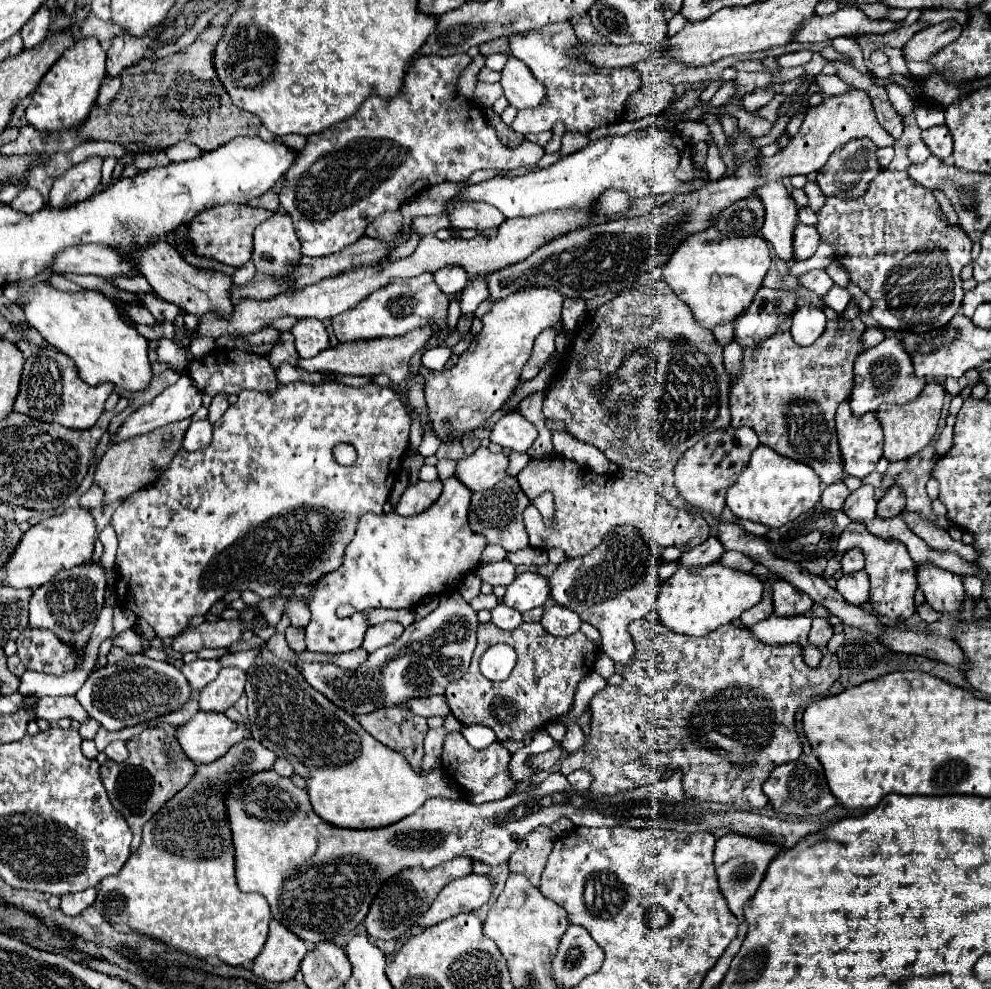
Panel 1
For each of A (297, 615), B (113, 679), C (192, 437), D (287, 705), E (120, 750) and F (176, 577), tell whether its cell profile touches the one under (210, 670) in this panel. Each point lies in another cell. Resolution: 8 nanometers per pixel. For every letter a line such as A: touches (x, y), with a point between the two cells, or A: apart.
A: apart
B: touches (186, 679)
C: apart
D: apart
E: apart
F: apart

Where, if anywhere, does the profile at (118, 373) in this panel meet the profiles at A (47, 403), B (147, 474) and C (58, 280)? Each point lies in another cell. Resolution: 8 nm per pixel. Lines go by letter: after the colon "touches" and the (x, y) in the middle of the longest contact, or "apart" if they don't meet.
A: touches (78, 369)
B: apart
C: touches (63, 290)

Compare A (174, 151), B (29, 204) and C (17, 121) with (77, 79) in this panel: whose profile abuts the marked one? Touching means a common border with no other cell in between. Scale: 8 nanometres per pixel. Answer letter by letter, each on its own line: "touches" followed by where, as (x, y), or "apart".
A: apart
B: apart
C: touches (26, 108)

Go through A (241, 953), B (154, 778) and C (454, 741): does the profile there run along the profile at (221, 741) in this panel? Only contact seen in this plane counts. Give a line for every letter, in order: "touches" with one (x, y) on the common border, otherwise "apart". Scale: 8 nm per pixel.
A: touches (225, 754)
B: touches (184, 750)
C: apart

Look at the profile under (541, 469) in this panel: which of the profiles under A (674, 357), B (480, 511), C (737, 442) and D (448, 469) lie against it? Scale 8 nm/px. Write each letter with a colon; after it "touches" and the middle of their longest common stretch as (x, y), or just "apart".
A: touches (637, 471)
B: touches (524, 509)
C: touches (696, 511)
D: apart

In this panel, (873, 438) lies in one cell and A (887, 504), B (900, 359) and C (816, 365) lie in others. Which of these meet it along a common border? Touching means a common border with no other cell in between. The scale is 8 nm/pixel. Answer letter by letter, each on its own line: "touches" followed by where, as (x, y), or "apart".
A: apart
B: touches (861, 414)
C: touches (837, 436)

